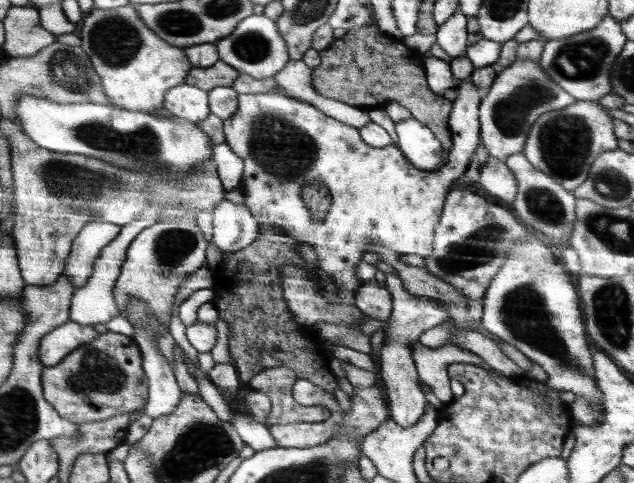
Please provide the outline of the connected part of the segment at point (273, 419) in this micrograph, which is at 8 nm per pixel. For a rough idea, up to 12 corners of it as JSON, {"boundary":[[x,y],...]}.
{"boundary":[[283,365],[249,381],[272,407],[266,425],[317,423],[323,405],[297,405],[291,387],[299,376]]}

